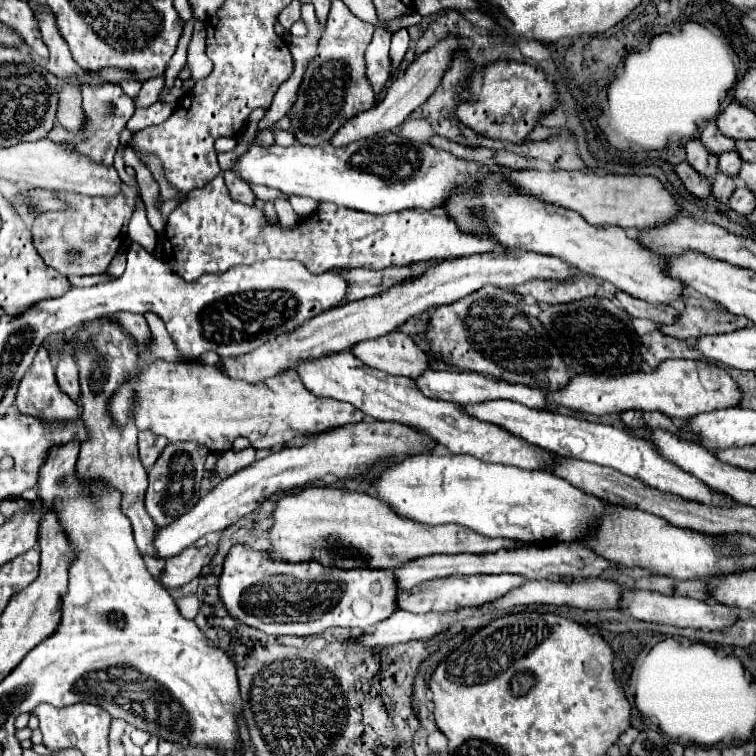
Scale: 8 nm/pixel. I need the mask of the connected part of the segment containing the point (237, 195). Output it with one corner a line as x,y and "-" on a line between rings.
226,170
222,176
224,176
226,186
228,186
228,190
230,190
230,194
232,194
234,200
238,200
242,204
248,204
248,206
254,204
256,196
250,190
250,186
248,186
246,180
240,180
240,176
236,176
236,172
232,172
232,170

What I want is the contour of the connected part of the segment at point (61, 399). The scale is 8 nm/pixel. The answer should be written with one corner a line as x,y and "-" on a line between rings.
46,348
38,350
28,374
24,374
16,394
16,408
22,414
32,414
46,422
68,422
80,416
76,402
56,386

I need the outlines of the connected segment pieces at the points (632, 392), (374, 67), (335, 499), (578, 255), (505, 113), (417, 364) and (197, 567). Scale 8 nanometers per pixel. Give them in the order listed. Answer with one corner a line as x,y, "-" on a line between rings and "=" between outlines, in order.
664,360
652,372
632,372
622,376
574,376
570,384
558,392
548,394
548,402
562,404
578,412
594,416
624,412
624,410
658,410
670,418
690,420
700,412
734,408
742,400
742,392
732,376
706,360
=
376,28
372,44
366,50
366,72
374,92
380,92
390,76
390,60
388,60
390,38
392,36
384,28
=
308,486
298,492
286,494
276,502
274,526
268,530
270,556
288,562
310,562
316,560
324,566
350,568
398,568
408,560
416,560
432,554
486,554
500,548
522,546
514,540
488,538
472,532
470,528
460,528
460,524
428,526
416,524
414,520
404,520
396,516
388,504
380,504
376,496
362,492
346,492
338,488
318,488
=
490,174
482,182
482,192
478,196
454,196
446,204
446,214
456,220
464,232
494,236
508,248
522,248
562,258
582,274
608,280
618,290
628,292
630,296
644,302
668,306
684,302
684,282
670,276
666,258
646,250
630,230
618,226
590,226
580,214
572,210
542,204
534,196
520,194
506,180
502,180
500,174
=
494,62
484,66
472,76
468,92
472,92
474,100
458,106
458,120
468,124
478,134
510,142
526,140
526,136
538,126
538,118
548,114
558,104
556,88
546,80
544,72
522,62
=
394,330
376,340
364,340
350,350
364,364
388,372
392,376
408,376
416,380
430,368
430,358
416,342
=
206,544
202,548
184,548
184,552
166,560
160,582
164,586
184,586
194,580
204,566
210,564
214,554
218,552
218,544

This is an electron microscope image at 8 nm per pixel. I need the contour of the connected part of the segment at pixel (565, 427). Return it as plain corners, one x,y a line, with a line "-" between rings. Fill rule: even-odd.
490,400
490,402
480,402
480,404
466,404
462,406
464,412
480,422
496,424
502,430
510,432
512,436
518,436
534,446
540,446
548,452
554,452
564,458
576,458
600,466
614,468
626,476
638,478
644,484
658,488
662,492
672,492
676,496
682,496
686,500
694,500
700,504
710,504
710,506
734,506
736,502
730,496
718,494
712,488
708,488
704,482
696,480
696,476
676,468
676,464
664,460
652,444
628,436
622,428
606,426
606,424
596,424
588,422
582,418
574,418
568,414
558,414
558,412
548,412
548,410
532,410
524,404
512,402
512,400

